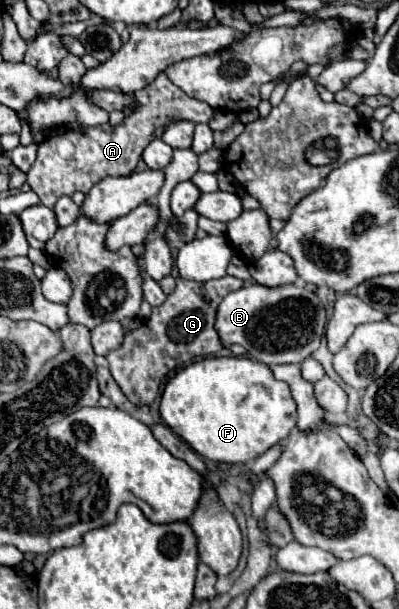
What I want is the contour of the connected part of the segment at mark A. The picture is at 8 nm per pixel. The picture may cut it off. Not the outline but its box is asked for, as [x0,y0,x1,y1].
[27,74,215,208]

